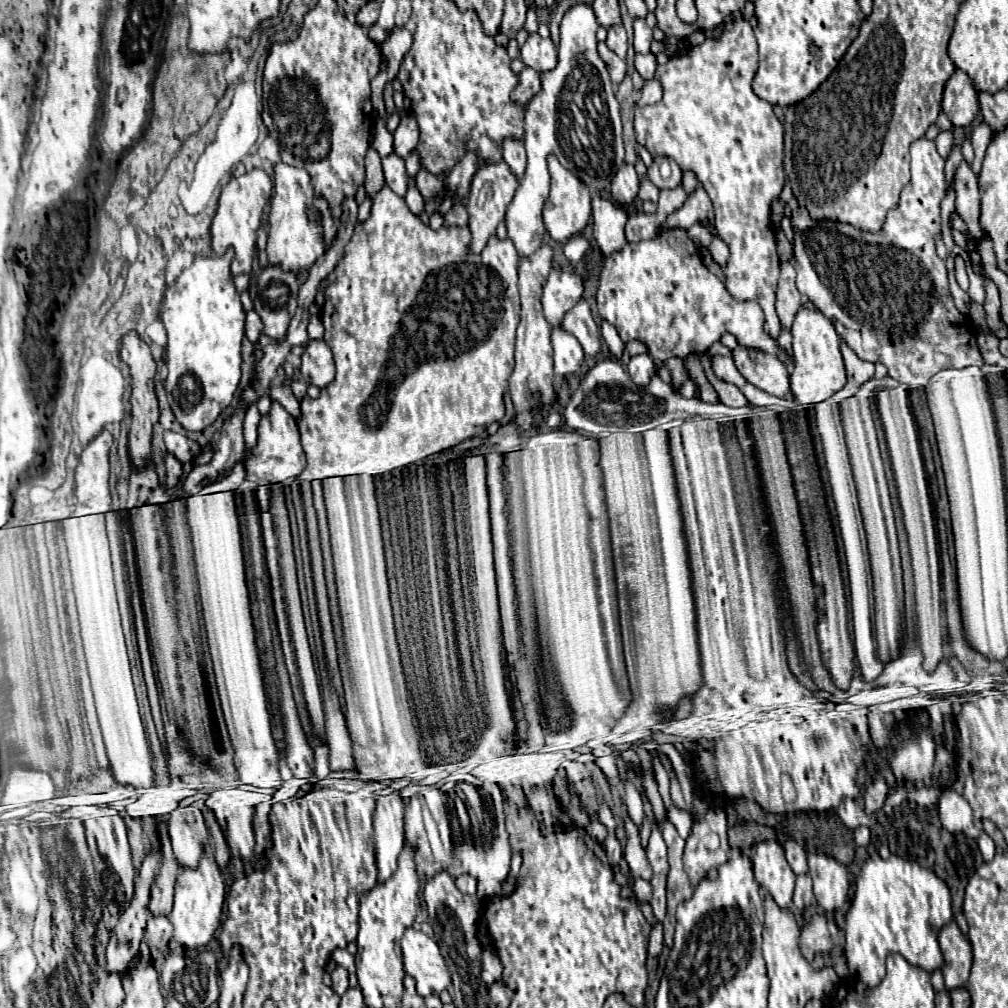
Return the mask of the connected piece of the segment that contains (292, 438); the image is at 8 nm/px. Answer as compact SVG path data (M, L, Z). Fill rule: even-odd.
M272 403L272 411L268 417L262 417L258 425L258 443L254 449L250 449L244 467L246 467L246 479L254 481L258 485L274 485L282 483L290 477L296 477L304 471L306 457L300 443L300 433L296 429L296 419L278 403Z

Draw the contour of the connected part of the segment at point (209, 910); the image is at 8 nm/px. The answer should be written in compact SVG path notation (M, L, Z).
M203 856L196 871L184 869L176 879L174 891L174 909L168 919L174 925L174 939L186 947L196 949L210 943L218 925L221 924L222 907L224 907L226 885L224 878L214 858Z

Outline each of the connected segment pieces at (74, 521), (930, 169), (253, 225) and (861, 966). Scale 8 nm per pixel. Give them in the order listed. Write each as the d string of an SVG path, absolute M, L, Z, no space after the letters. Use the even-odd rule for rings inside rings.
M104 515L70 517L62 521L64 541L68 549L80 633L84 655L88 663L88 673L92 681L96 711L100 719L100 729L106 745L106 755L110 759L110 769L120 785L132 787L152 787L152 753L144 735L144 725L138 713L130 661L126 651L126 641L120 623L120 611L116 601L116 587L112 575L112 559L106 537Z
M922 137L912 143L912 179L900 193L900 203L896 209L888 211L886 223L880 229L878 237L872 237L872 243L884 251L866 251L866 231L840 223L840 221L814 221L804 207L796 207L792 211L792 227L794 227L794 269L796 269L796 287L798 291L810 299L814 307L834 319L838 335L852 347L852 351L866 359L862 349L862 333L864 331L880 331L888 335L894 355L870 355L870 361L880 361L886 365L888 375L906 383L910 389L926 387L928 381L942 369L962 369L970 365L978 365L984 373L1002 371L996 365L986 365L980 357L976 343L976 329L972 321L968 321L956 307L948 289L946 263L936 255L934 235L940 231L940 201L946 195L944 181L944 159L938 155L934 141Z
M252 169L240 177L232 177L226 187L222 187L222 195L218 201L218 211L212 221L212 249L216 255L224 255L228 247L234 247L234 263L232 273L250 273L254 253L256 253L256 233L262 225L264 207L270 203L274 183L262 169Z
M890 855L888 859L868 859L856 879L856 893L844 927L844 951L850 971L854 971L868 987L876 987L884 979L886 955L900 953L908 963L932 973L944 963L938 931L950 921L950 889L932 869L898 855Z

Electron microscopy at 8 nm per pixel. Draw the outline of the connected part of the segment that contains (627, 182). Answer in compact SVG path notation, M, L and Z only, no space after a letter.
M624 163L612 179L612 197L620 205L630 205L638 193L638 173L634 165Z

